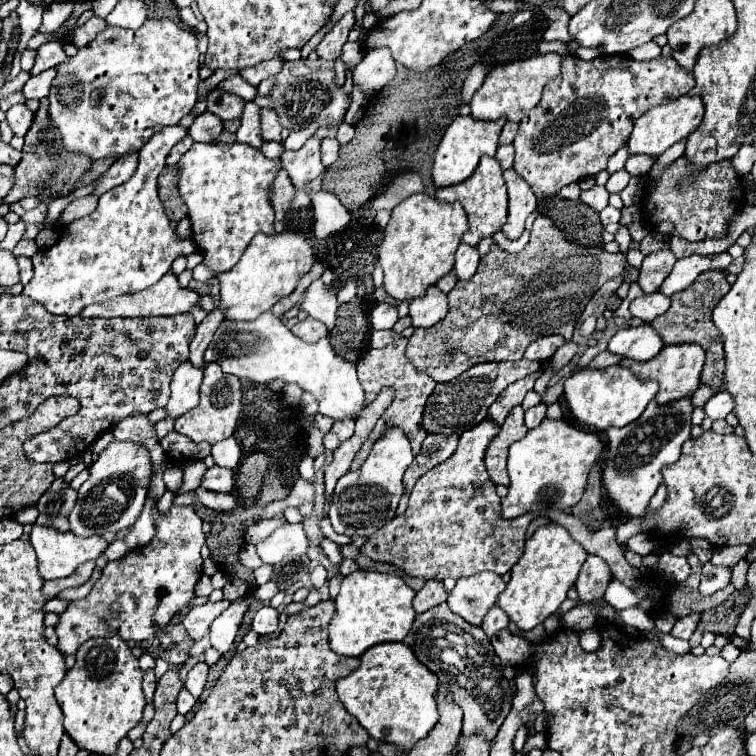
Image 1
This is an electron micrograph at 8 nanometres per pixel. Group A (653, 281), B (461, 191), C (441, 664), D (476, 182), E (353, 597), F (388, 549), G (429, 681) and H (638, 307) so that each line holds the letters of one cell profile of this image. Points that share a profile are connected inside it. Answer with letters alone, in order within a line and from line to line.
A
B D
C
E
F
G
H

